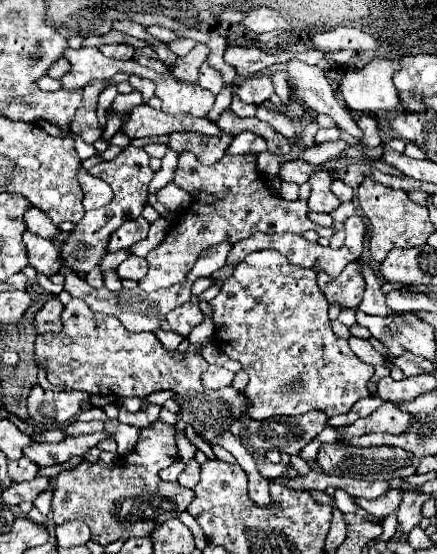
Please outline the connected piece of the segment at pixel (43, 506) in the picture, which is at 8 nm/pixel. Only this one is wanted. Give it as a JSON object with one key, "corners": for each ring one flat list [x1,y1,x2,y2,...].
{"corners":[[50,487,48,491,44,491,44,495,40,495,40,497,34,501,34,507,36,507,40,513,48,515,48,513,50,513,50,503,52,503,52,487]]}

